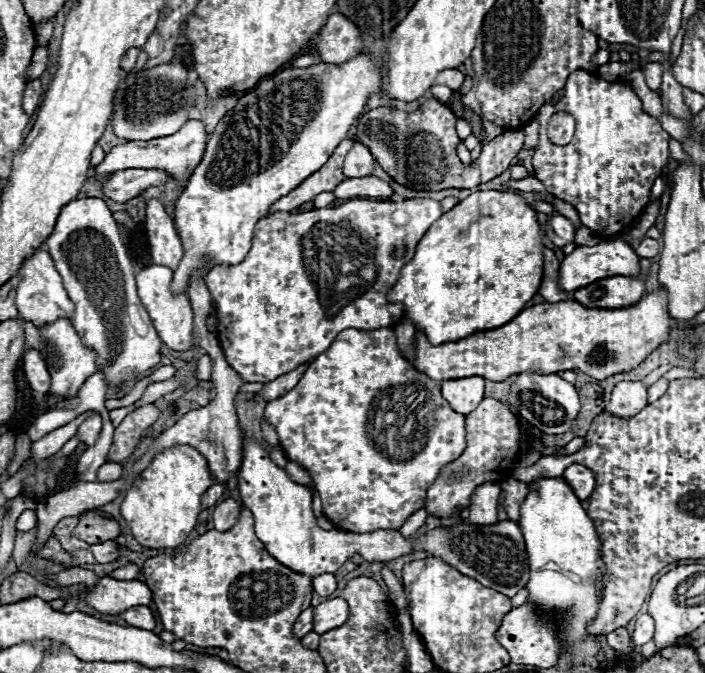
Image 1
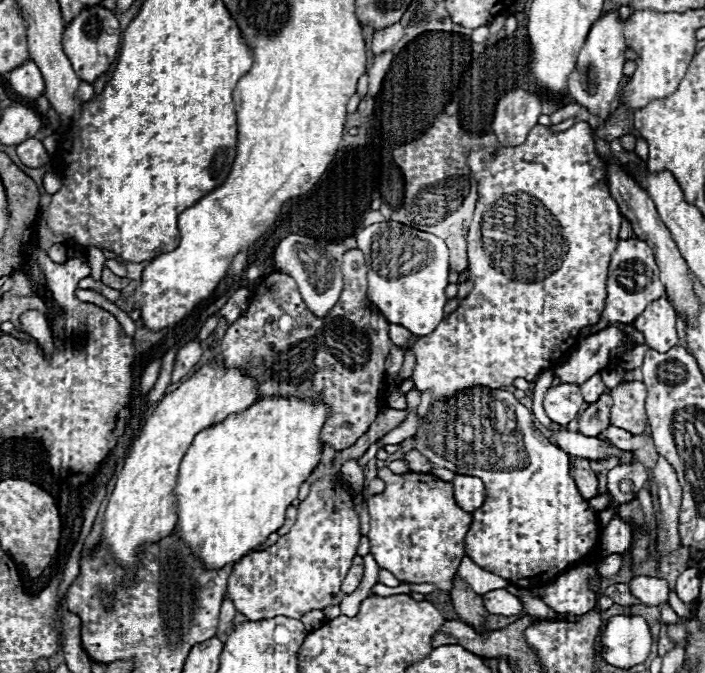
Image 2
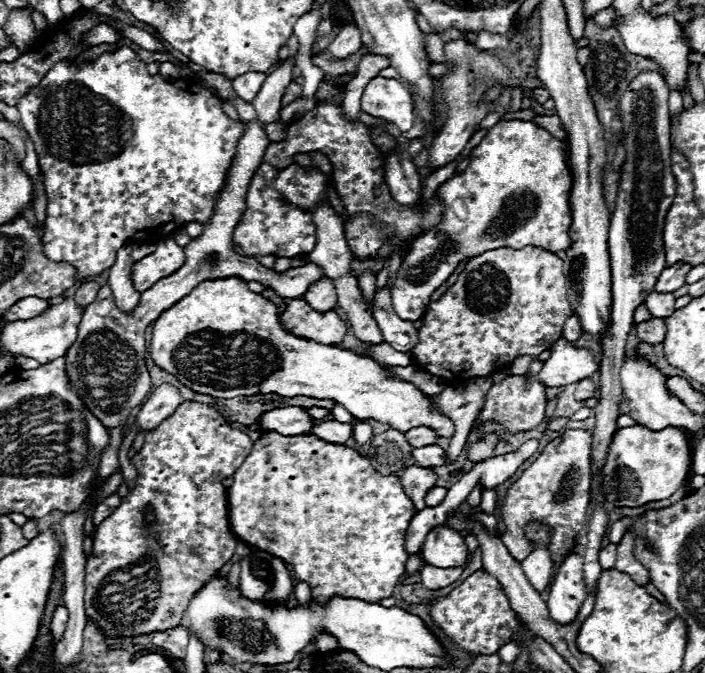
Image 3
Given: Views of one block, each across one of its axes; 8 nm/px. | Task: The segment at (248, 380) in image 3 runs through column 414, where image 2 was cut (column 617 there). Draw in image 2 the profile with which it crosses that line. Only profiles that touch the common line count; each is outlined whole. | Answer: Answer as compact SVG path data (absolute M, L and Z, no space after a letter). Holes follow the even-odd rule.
M624 382L612 388L610 396L614 398L610 422L630 434L644 434L648 428L644 410L646 386L642 382Z

